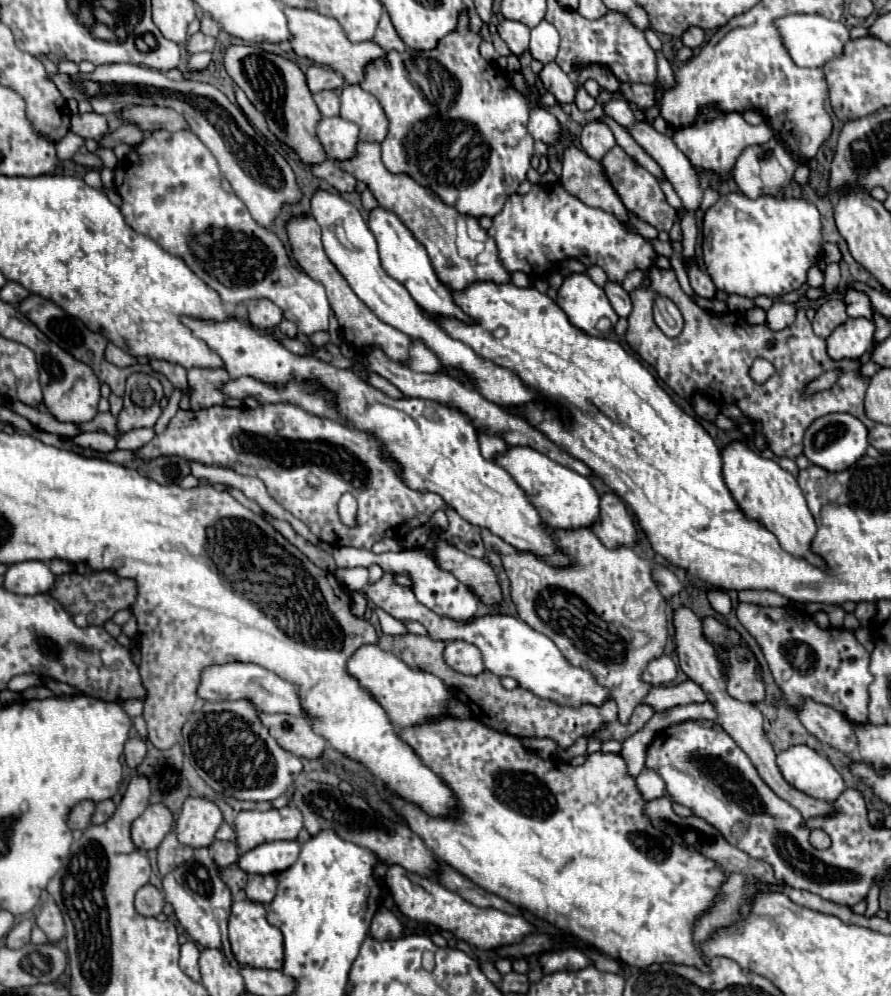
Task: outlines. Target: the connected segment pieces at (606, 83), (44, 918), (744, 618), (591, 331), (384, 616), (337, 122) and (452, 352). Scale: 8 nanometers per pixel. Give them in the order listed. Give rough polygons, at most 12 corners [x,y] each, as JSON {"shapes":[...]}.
{"shapes":[[[603,66],[579,70],[577,84],[587,78],[599,82],[601,88],[615,94],[619,80]],[[47,900],[37,916],[37,926],[49,942],[65,936],[61,910]],[[739,604],[789,706],[867,722],[869,652],[793,606]],[[587,274],[567,276],[557,304],[569,322],[599,336],[597,322],[619,320]],[[375,608],[385,634],[405,634],[407,628],[385,610]],[[341,116],[321,118],[317,138],[327,158],[355,156],[359,128]],[[317,188],[323,248],[385,324],[423,340],[499,406],[539,400],[513,372],[483,360],[427,320],[381,266],[359,210]]]}

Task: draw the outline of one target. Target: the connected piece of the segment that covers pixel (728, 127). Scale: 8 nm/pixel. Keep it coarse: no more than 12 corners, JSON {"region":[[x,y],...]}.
{"region":[[705,106],[673,140],[695,168],[729,174],[743,148],[775,136]]}

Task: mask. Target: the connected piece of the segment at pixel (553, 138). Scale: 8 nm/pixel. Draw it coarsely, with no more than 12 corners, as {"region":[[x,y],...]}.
{"region":[[529,104],[529,134],[553,146],[561,138],[555,114]]}

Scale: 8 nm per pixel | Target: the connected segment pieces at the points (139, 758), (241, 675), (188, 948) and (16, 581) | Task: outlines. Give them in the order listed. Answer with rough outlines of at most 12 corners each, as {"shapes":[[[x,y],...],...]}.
{"shapes":[[[131,738],[125,744],[125,762],[137,768],[143,762],[147,746],[141,738]],[[257,664],[209,666],[203,700],[303,714],[299,688]],[[195,942],[181,946],[179,966],[193,980],[199,974],[199,946]],[[47,562],[9,566],[3,586],[15,594],[41,594],[55,586]]]}

